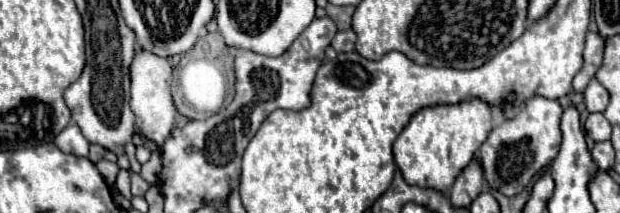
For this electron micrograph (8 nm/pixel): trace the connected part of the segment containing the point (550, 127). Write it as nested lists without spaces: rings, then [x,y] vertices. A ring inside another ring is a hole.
[[[532,97],[518,111],[514,111],[512,117],[506,117],[498,127],[494,127],[478,151],[484,165],[486,185],[490,189],[504,193],[506,197],[514,197],[520,191],[524,191],[532,175],[538,173],[542,167],[546,167],[560,149],[562,113],[564,107],[558,99]]]

